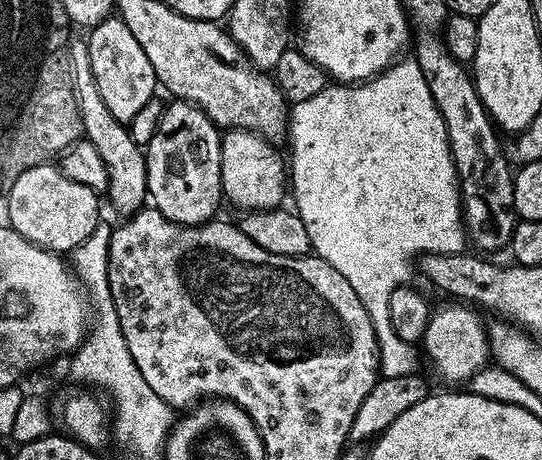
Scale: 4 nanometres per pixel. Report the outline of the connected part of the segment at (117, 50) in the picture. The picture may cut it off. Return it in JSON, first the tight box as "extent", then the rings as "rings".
{"extent":[86,18,156,122],"rings":[[[109,18],[90,29],[86,41],[93,78],[97,82],[97,90],[101,90],[101,98],[105,98],[105,106],[109,106],[113,118],[130,122],[133,114],[137,114],[137,110],[156,95],[155,71],[153,66],[149,66],[149,58],[145,58],[145,50],[141,50],[137,38],[133,38],[133,30],[118,18]]]}

